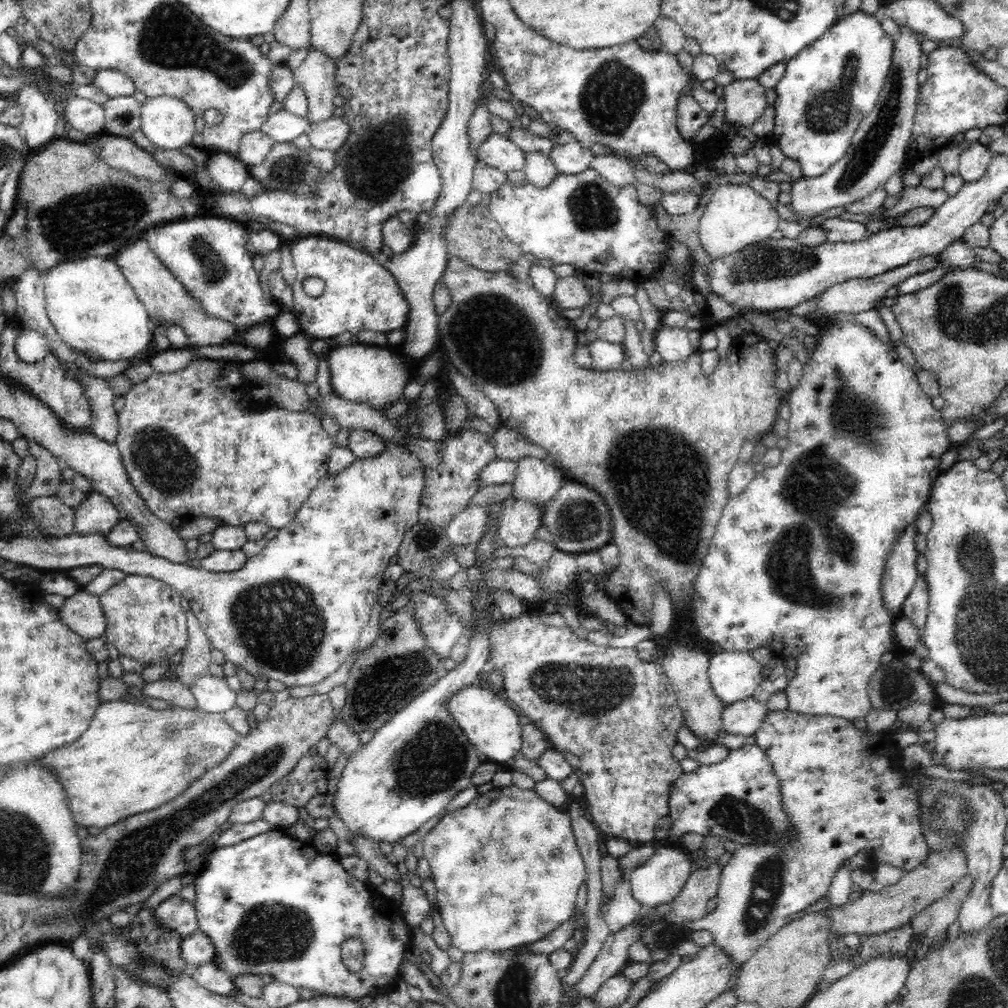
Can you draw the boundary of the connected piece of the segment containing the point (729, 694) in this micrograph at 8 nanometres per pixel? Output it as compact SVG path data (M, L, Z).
M713 652L708 674L713 691L724 706L753 696L763 680L761 665L750 652Z

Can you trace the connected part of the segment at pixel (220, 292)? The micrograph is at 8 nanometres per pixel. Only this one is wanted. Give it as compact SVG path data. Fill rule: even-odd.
M190 213L187 218L149 228L145 232L144 238L167 270L182 283L187 293L197 300L199 308L205 312L206 316L225 320L234 329L248 331L264 320L273 320L282 311L279 303L266 297L260 285L258 279L260 275L252 265L254 256L248 252L246 241L244 241L244 234L248 231L245 223L229 217L219 216L215 213Z

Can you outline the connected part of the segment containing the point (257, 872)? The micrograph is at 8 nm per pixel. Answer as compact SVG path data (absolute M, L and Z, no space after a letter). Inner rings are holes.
M270 830L263 832L260 836L251 837L236 845L227 845L225 848L215 847L208 855L203 870L193 876L196 887L196 899L193 901L196 916L198 919L200 932L203 932L210 943L216 949L216 964L232 977L242 976L242 974L257 974L266 976L270 974L276 981L289 984L298 988L308 988L311 991L327 993L332 996L349 996L350 998L361 999L365 996L376 996L388 991L398 980L398 967L405 961L405 953L411 946L412 928L403 919L400 904L383 898L373 888L353 878L339 862L338 856L334 854L324 854L319 852L310 842L300 842L289 831ZM350 939L360 939L365 947L365 962L362 970L350 972L343 962L341 947Z

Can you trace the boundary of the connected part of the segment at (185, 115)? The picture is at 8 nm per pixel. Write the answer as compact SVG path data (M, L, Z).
M172 96L146 99L141 106L141 128L150 142L164 150L176 150L190 145L194 134L197 134L194 111L183 100Z

